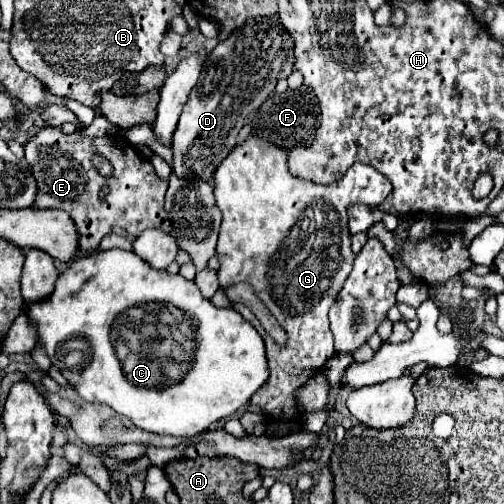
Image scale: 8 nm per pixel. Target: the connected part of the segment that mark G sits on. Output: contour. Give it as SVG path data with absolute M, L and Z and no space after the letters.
M249 137L241 147L235 147L217 167L213 179L217 207L223 211L223 223L217 243L219 283L221 287L229 287L241 281L251 283L257 297L267 305L267 309L275 315L275 319L287 333L287 343L279 349L279 345L265 333L265 329L257 325L257 331L265 341L271 377L251 397L251 403L261 407L263 415L269 415L273 419L299 419L301 409L297 403L297 391L311 377L323 371L325 363L335 355L327 311L335 303L339 289L349 277L355 259L351 251L351 233L347 229L347 205L379 205L391 193L391 183L379 171L363 163L355 163L345 173L345 177L333 185L317 185L309 181L303 183L303 179L289 175L287 153L259 137Z

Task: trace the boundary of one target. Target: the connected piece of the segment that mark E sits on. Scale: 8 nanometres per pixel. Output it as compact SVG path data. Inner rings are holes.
M45 127L25 143L25 159L39 185L35 207L67 211L79 229L79 247L83 253L93 253L99 241L115 229L133 237L139 237L145 229L171 231L171 219L163 207L167 181L159 179L153 165L119 135L93 139L77 131L65 135L59 127ZM95 155L105 157L113 165L111 177L103 177L95 169L91 163ZM105 183L107 195L101 197Z

